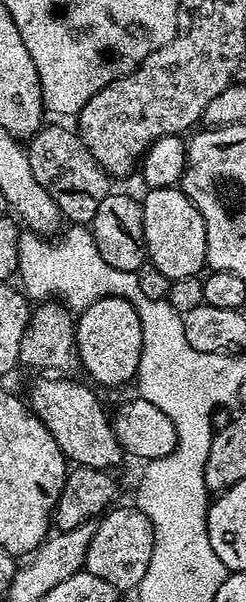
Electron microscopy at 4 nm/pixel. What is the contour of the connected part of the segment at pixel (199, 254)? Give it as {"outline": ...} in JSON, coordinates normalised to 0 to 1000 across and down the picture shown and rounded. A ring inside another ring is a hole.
{"outline":[[[736,309],[720,311],[614,311],[589,319],[593,326],[573,326],[577,359],[585,360],[585,400],[593,402],[593,422],[602,425],[606,442],[650,447],[650,453],[667,453],[667,460],[691,465],[744,463],[748,460],[780,460],[785,457],[817,458],[837,444],[837,382],[829,380],[829,360],[813,360],[813,347],[797,347],[797,341],[780,341],[780,334],[740,319]]]}

